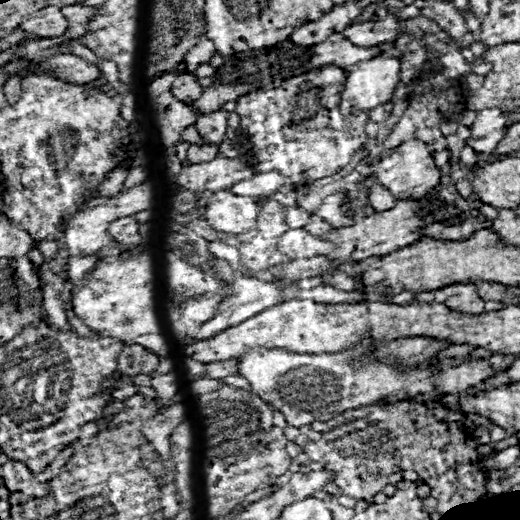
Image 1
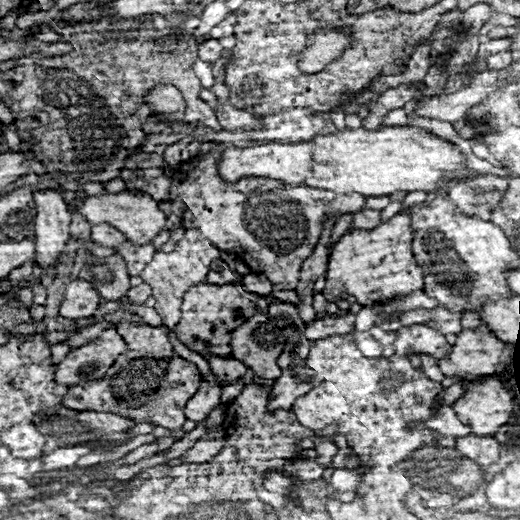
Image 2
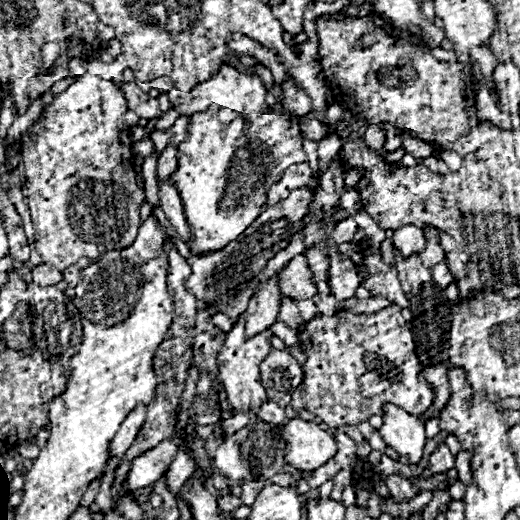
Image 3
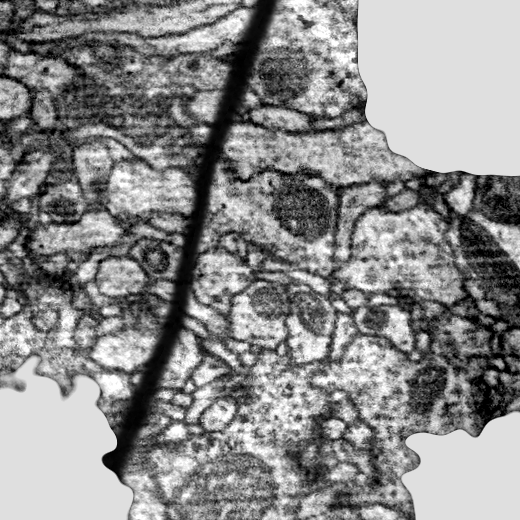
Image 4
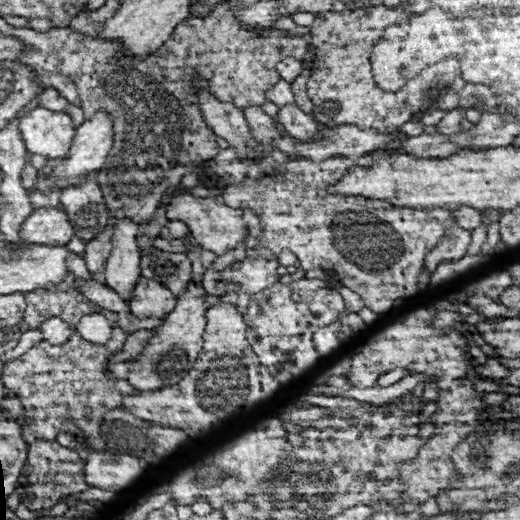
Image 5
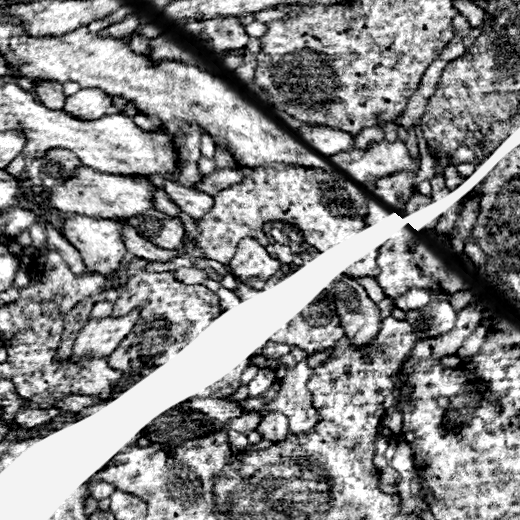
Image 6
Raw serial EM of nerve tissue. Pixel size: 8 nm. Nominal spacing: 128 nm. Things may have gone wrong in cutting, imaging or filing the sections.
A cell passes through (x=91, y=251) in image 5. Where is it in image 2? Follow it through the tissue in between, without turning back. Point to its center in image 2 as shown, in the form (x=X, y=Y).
(x=20, y=274)

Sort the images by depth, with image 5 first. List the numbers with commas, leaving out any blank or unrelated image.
5, 2, 4, 6, 1, 3

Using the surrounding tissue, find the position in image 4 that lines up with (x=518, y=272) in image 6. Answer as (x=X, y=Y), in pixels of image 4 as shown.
(x=503, y=235)

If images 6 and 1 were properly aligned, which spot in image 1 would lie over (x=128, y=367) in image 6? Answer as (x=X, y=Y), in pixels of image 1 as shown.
(x=320, y=76)

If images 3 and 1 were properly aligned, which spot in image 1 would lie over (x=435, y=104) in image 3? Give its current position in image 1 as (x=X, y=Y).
(x=76, y=95)

